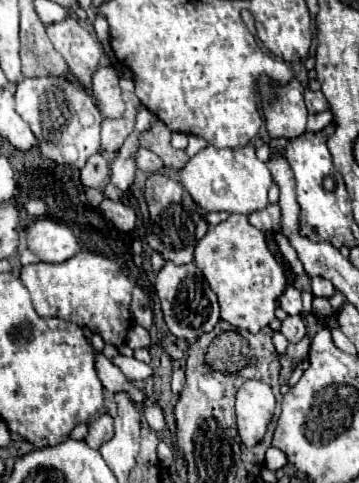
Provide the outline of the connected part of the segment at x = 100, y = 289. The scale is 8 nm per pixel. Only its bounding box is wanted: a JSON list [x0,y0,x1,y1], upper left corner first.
[20,252,132,346]

